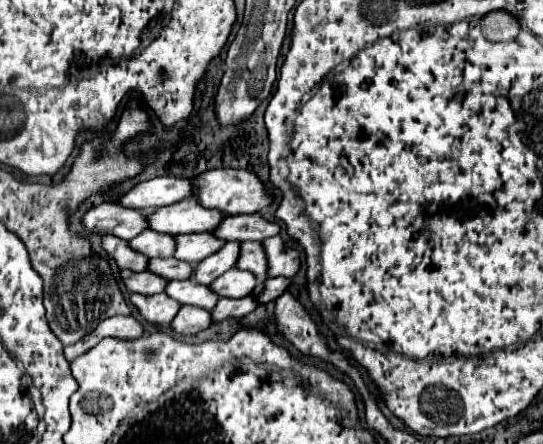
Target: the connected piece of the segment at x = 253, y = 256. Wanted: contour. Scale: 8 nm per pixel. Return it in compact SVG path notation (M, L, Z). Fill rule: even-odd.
M243 242L243 252L239 256L239 264L237 268L255 272L255 276L259 278L259 282L263 278L267 278L267 256L265 256L265 248L261 242Z

